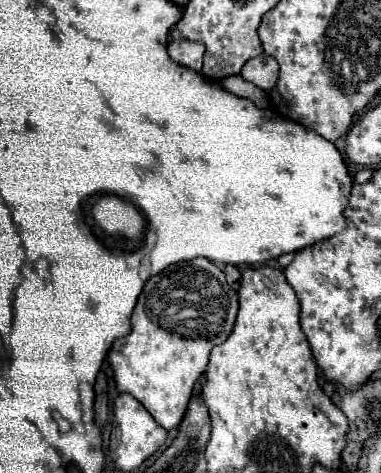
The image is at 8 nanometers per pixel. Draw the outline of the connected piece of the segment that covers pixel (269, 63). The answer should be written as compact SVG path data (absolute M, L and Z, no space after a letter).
M260 54L246 62L240 76L262 90L272 90L278 82L278 62L268 54Z

